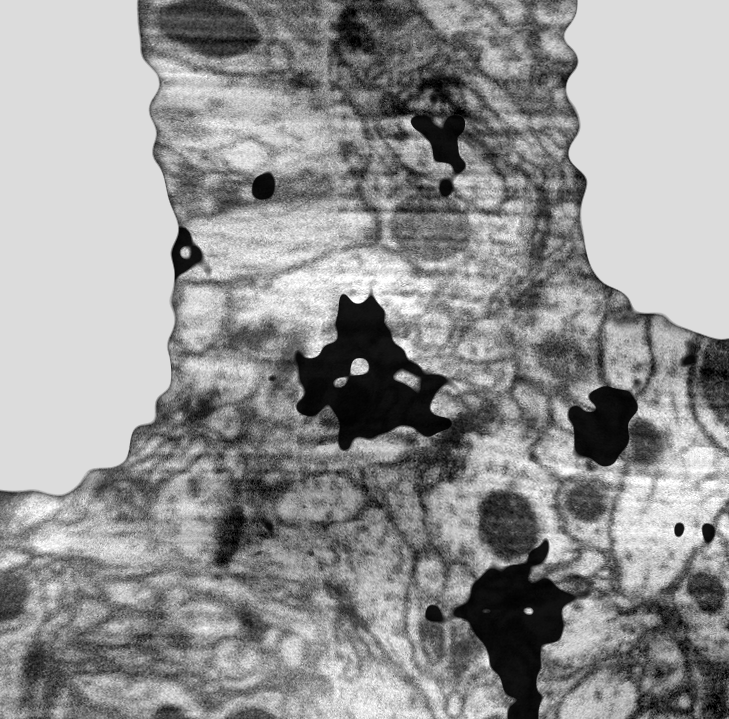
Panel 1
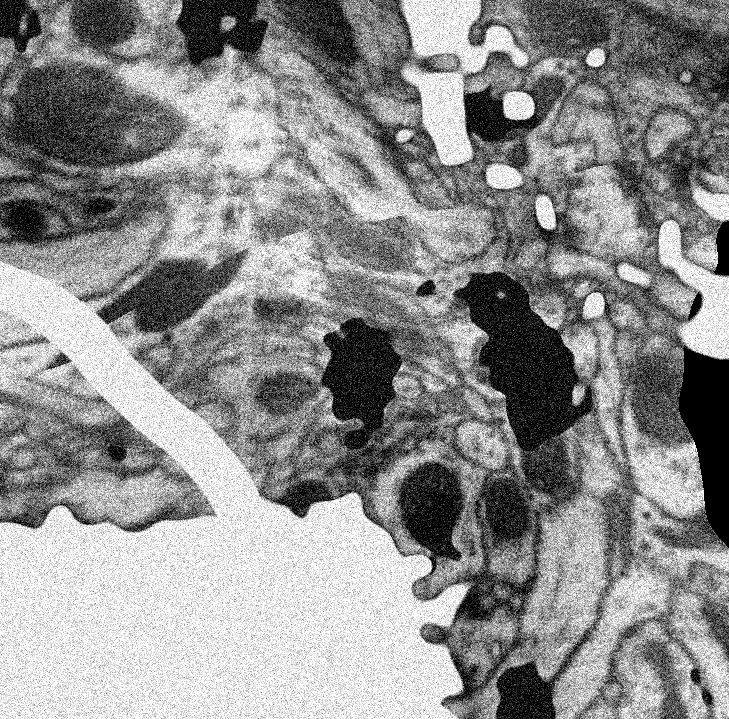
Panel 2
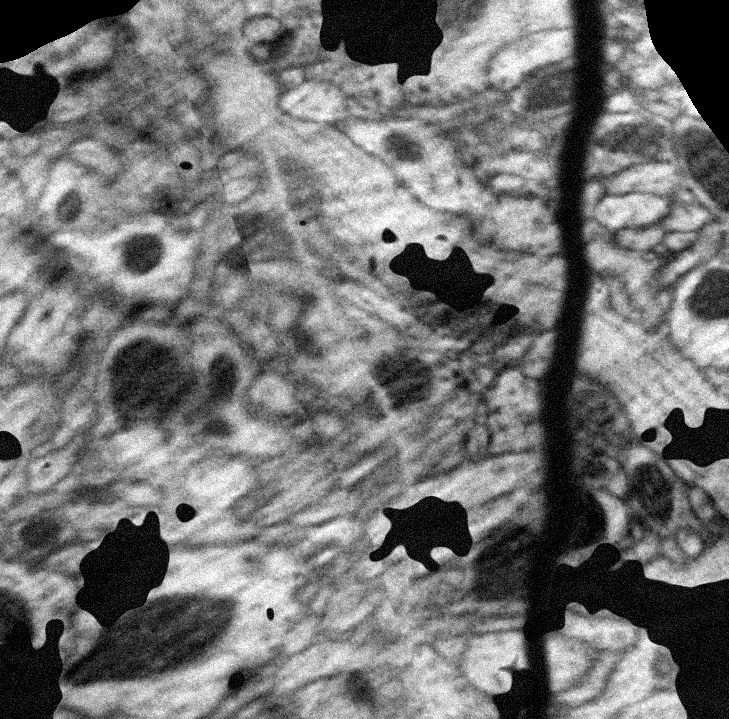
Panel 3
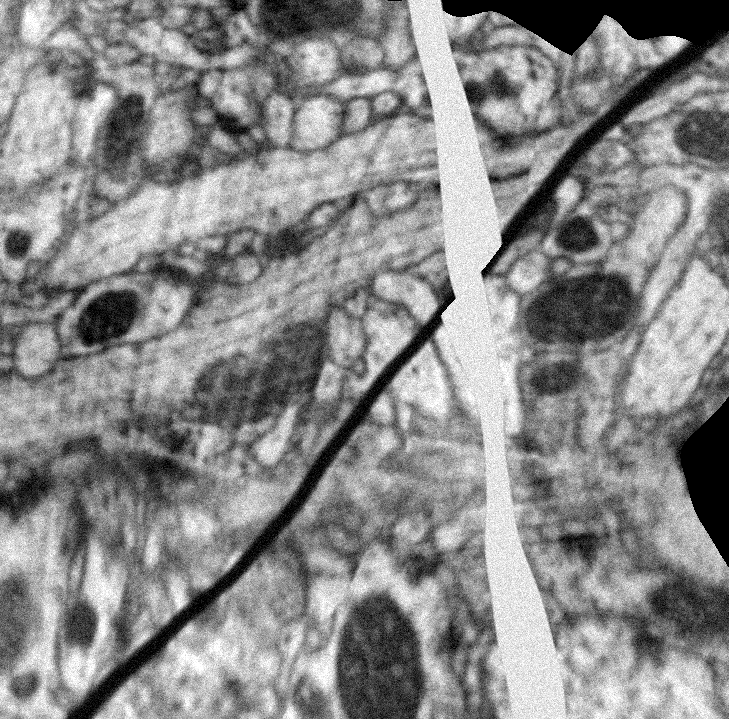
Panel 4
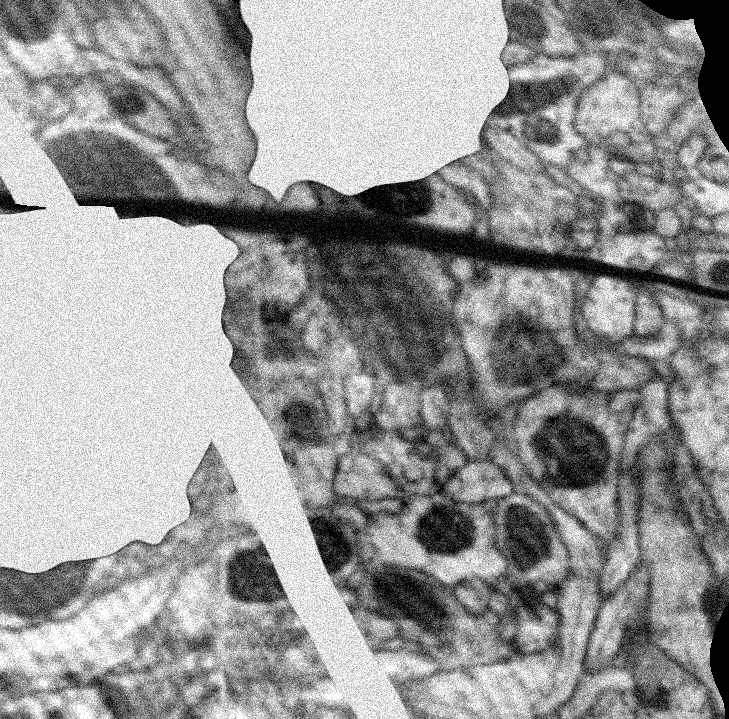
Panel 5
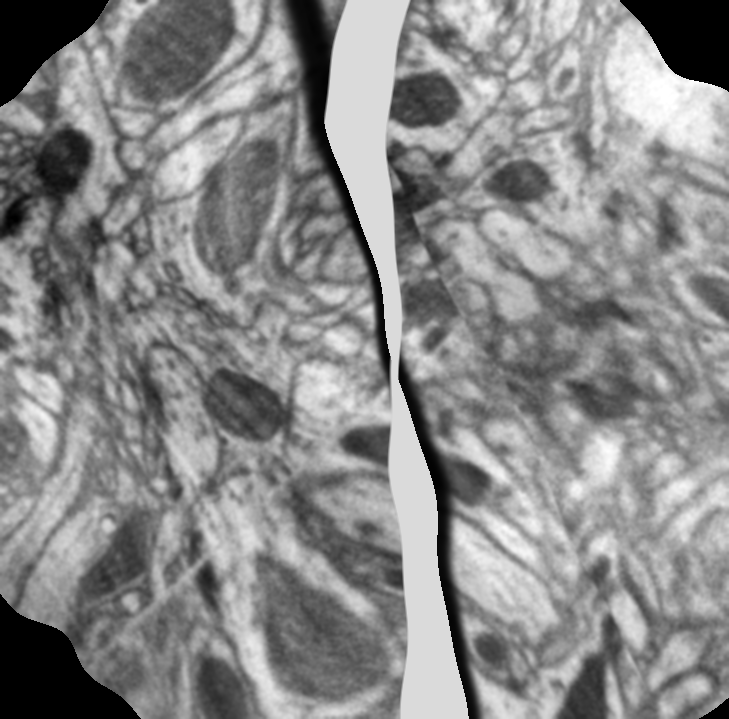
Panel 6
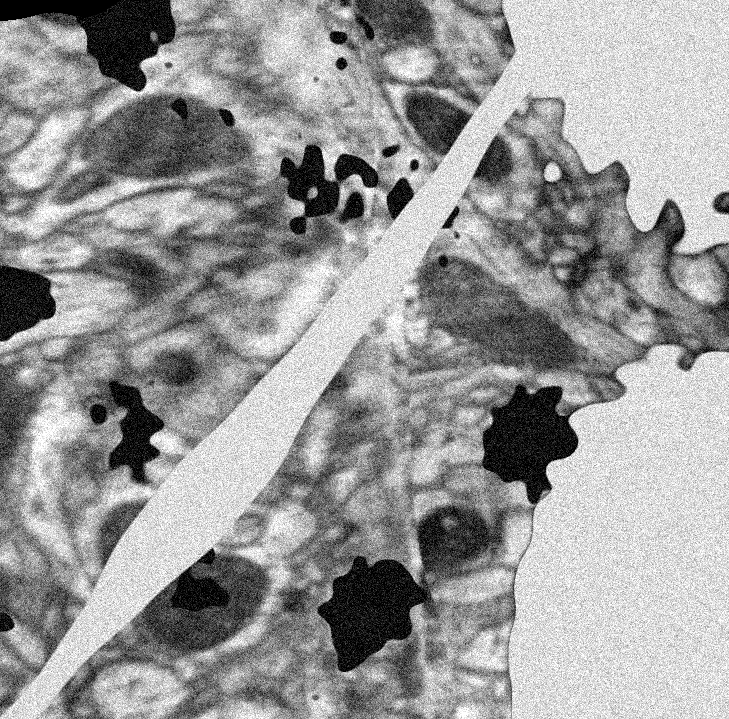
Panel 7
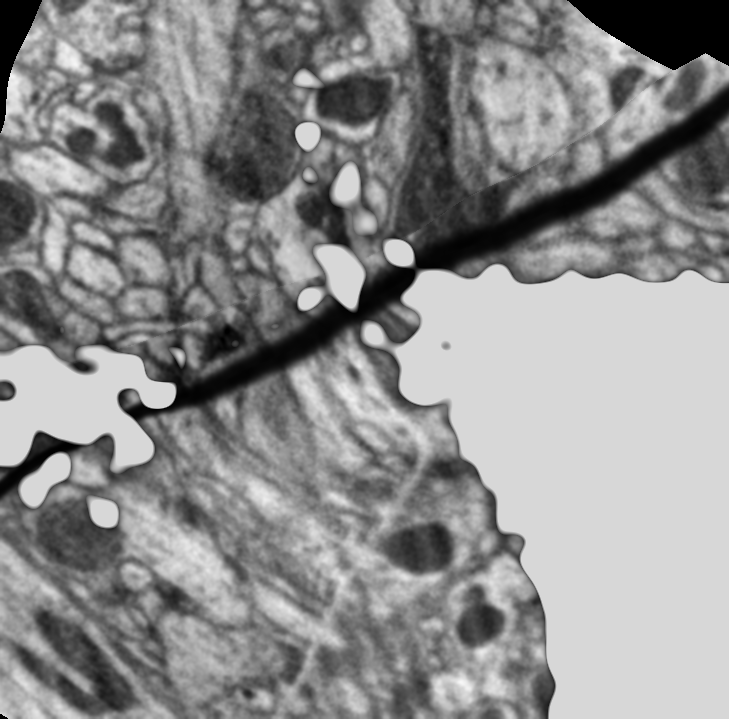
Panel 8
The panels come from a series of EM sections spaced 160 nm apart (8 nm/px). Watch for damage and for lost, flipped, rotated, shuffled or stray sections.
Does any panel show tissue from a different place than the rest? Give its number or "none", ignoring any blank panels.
none

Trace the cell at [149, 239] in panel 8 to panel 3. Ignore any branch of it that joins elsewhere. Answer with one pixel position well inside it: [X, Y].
[641, 239]

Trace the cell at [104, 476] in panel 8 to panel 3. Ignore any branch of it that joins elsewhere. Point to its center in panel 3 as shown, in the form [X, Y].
[536, 52]

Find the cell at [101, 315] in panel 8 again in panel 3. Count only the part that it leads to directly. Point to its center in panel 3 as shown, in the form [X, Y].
[659, 177]

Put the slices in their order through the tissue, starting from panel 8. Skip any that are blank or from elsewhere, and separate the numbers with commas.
8, 3, 4, 7, 5, 2, 6, 1

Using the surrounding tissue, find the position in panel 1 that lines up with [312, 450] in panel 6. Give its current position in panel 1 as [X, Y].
[343, 243]

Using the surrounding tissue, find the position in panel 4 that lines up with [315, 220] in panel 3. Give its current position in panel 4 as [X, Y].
[144, 422]

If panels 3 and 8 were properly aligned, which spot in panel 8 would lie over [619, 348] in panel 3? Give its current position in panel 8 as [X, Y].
[204, 178]

